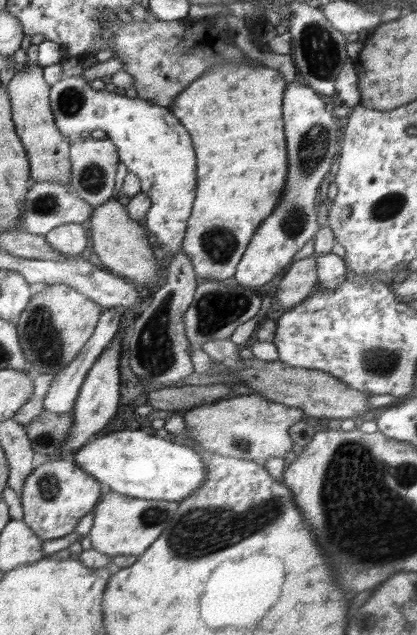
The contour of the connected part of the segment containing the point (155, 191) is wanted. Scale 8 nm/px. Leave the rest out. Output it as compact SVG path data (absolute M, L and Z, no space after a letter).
M64 75L52 85L51 103L59 131L68 138L95 130L106 132L106 137L118 148L120 163L141 180L141 191L151 199L150 209L143 217L146 227L156 236L160 249L174 258L186 238L187 223L198 193L198 167L188 129L163 105L95 90L88 84L84 78Z

